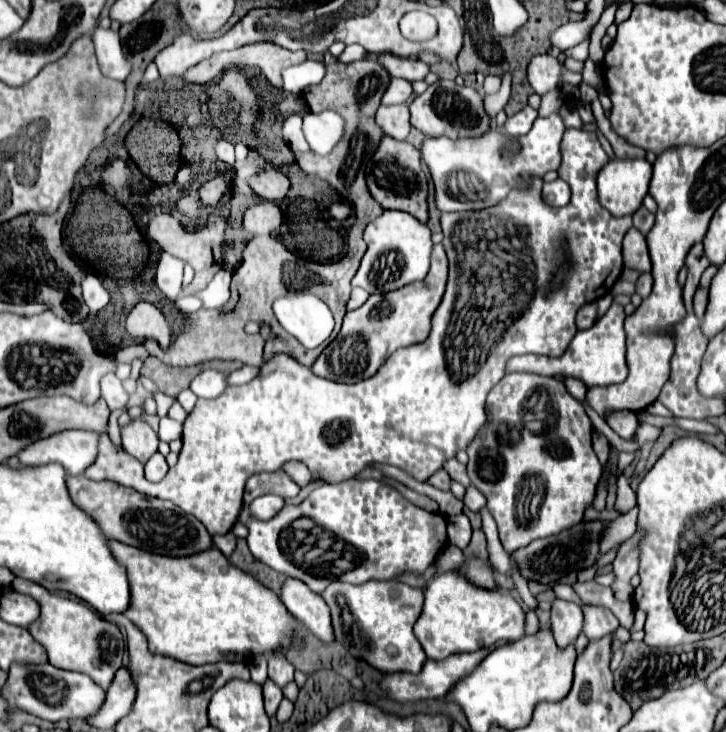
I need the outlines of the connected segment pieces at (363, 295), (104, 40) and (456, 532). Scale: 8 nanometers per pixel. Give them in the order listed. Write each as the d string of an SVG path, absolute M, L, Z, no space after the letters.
M353 288L351 297L347 303L347 311L352 311L362 306L367 301L369 296L370 295L367 292Z
M97 26L93 32L93 46L95 46L95 56L103 76L113 80L125 80L127 74L131 72L131 66L123 56L119 34L113 32L111 28L105 30Z
M459 514L459 516L453 516L449 518L447 522L447 532L449 532L449 542L459 546L459 548L465 548L469 544L469 538L471 538L471 524L469 524L469 518L465 514Z

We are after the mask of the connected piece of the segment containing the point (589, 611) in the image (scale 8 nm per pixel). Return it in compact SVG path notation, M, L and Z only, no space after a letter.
M583 606L583 616L585 616L585 624L583 624L583 632L587 634L589 640L599 640L605 634L611 634L617 630L619 620L613 616L613 612L609 608L603 606Z

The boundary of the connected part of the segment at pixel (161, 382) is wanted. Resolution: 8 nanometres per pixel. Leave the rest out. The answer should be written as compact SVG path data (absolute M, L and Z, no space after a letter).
M149 356L143 364L143 370L141 374L151 378L155 382L155 386L163 392L163 394L169 394L169 396L177 396L181 390L189 388L189 382L205 368L209 368L213 364L197 364L197 366L191 366L191 368L171 368L167 364L163 364L161 360Z

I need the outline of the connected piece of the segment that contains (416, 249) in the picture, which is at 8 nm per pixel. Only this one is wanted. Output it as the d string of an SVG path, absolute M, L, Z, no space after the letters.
M383 210L379 218L367 224L363 238L367 242L367 252L353 278L353 286L359 286L369 294L385 294L409 282L423 280L429 272L429 256L433 248L431 230L427 228L427 224L415 220L415 216L411 216L409 212Z

